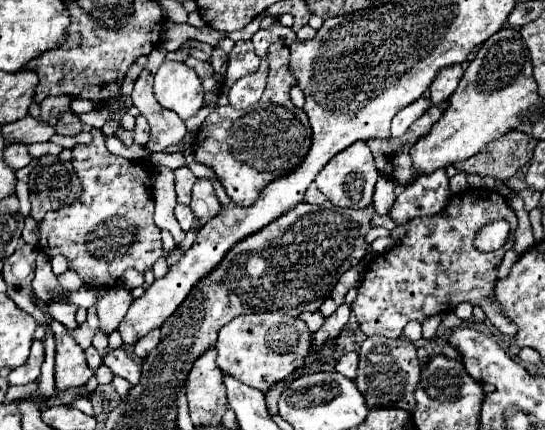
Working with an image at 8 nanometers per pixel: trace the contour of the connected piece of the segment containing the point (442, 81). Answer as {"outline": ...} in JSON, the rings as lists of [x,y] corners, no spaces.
{"outline":[[[451,65],[451,67],[441,69],[441,73],[437,73],[437,77],[433,79],[433,85],[429,87],[431,101],[435,105],[447,101],[451,93],[457,89],[461,75],[463,75],[463,65]]]}

